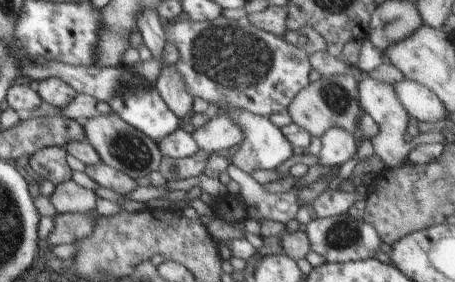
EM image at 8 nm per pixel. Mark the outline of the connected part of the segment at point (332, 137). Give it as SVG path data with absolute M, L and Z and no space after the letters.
M338 126L326 130L320 137L322 148L316 158L311 160L311 163L328 168L328 166L336 167L348 162L357 152L356 140L352 135L348 130L338 128Z

